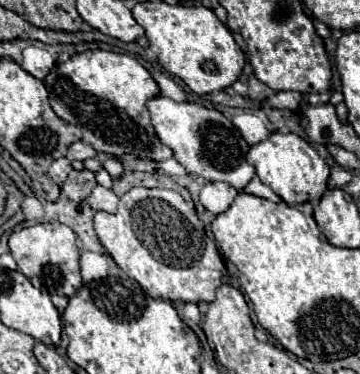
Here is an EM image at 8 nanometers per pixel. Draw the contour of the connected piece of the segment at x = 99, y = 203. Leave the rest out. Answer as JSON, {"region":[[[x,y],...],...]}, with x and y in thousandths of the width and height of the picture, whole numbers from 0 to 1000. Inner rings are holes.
{"region":[[[269,495],[269,500],[258,505],[258,516],[242,527],[242,543],[247,543],[247,553],[264,559],[264,564],[319,570],[319,564],[325,564],[331,527],[325,527],[308,505],[292,505],[292,500]]]}

